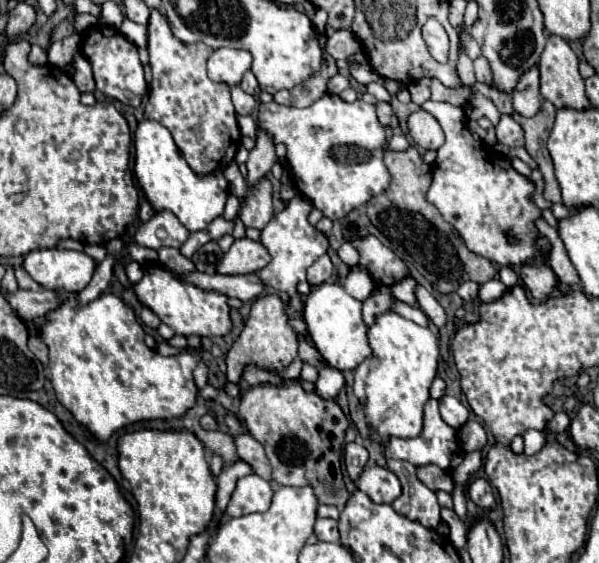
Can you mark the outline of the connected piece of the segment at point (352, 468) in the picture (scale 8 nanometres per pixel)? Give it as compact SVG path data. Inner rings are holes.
M351 442L345 446L345 468L347 468L347 474L349 478L355 482L359 478L359 474L363 472L365 464L367 464L367 450L357 444L357 442Z

